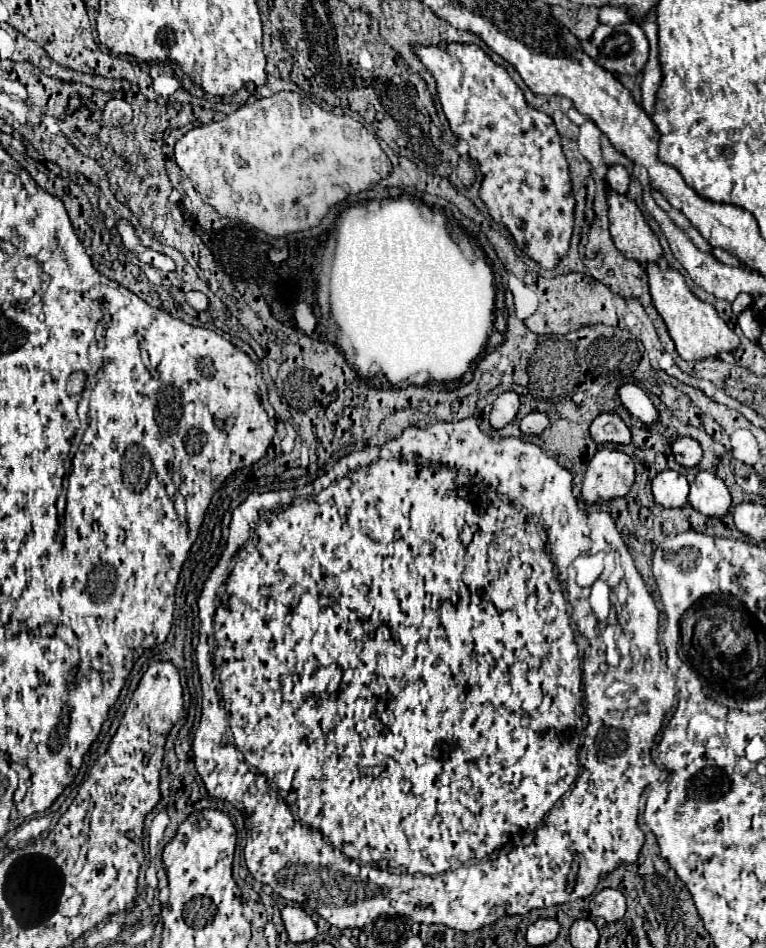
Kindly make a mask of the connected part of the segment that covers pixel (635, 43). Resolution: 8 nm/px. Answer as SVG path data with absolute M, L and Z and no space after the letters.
M623 23L617 27L599 25L591 43L599 49L597 63L611 73L635 75L641 73L647 63L649 41L635 23Z

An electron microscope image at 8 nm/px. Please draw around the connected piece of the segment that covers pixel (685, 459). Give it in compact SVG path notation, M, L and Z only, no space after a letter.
M681 437L681 439L673 441L671 447L673 447L675 461L681 463L683 467L697 467L701 457L703 457L701 445L695 439L691 439L691 437Z

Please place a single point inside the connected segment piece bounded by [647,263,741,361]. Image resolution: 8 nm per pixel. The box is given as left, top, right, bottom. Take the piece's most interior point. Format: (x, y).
(699, 333)

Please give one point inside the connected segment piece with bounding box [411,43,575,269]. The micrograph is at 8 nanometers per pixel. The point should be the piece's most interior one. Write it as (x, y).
(526, 186)

